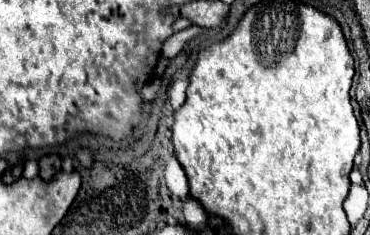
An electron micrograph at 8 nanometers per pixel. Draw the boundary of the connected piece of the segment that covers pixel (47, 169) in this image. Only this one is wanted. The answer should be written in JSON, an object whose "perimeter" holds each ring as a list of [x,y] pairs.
{"perimeter":[[[54,153],[42,157],[38,163],[40,163],[40,177],[44,181],[50,181],[60,171],[60,157]]]}

